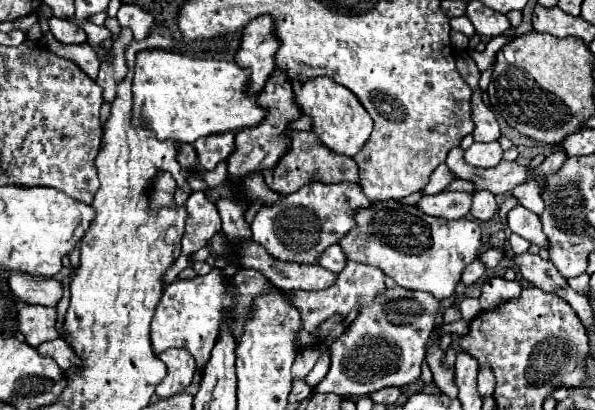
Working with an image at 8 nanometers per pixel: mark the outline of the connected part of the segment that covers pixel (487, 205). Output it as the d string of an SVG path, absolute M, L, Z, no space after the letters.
M474 191L472 193L472 209L470 209L470 215L474 219L488 221L488 219L494 217L496 211L498 211L498 205L496 205L494 195L490 195L488 191Z

